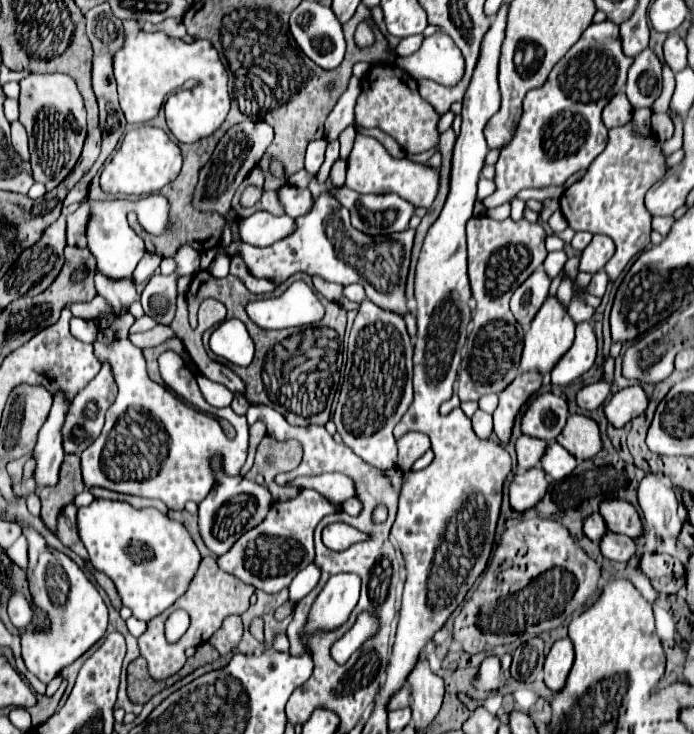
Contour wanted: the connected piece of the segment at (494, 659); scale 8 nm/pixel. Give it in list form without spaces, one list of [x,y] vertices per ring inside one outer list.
[[[486,656],[482,660],[474,676],[474,688],[478,692],[498,692],[500,688],[504,688],[504,676],[500,670],[498,656]]]

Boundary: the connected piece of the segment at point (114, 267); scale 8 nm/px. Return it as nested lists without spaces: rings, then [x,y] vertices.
[[[128,200],[92,202],[92,206],[90,206],[90,222],[86,226],[88,250],[90,250],[90,254],[94,254],[98,268],[110,278],[130,276],[146,252],[144,240],[130,228],[130,224],[126,220],[128,212],[130,212]]]

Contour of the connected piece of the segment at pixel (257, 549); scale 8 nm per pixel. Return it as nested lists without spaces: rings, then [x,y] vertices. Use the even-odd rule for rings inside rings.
[[[300,488],[298,496],[286,502],[272,502],[270,514],[254,526],[254,530],[248,530],[234,542],[234,546],[222,554],[216,562],[220,570],[226,570],[228,574],[236,576],[238,580],[254,586],[256,590],[262,590],[266,594],[278,594],[282,588],[286,588],[292,578],[312,564],[314,560],[314,528],[316,524],[334,512],[340,512],[342,504],[328,502],[320,492]]]

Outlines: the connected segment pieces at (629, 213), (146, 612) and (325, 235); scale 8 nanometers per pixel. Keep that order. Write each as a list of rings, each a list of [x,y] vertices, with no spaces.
[[[632,122],[608,132],[608,146],[590,164],[586,174],[568,186],[560,196],[560,210],[572,230],[586,230],[592,234],[606,234],[614,240],[616,252],[604,266],[610,280],[616,280],[626,264],[646,246],[650,246],[652,214],[644,206],[648,188],[664,176],[664,156],[658,150],[654,136],[636,136]]]
[[[98,498],[90,506],[78,510],[78,530],[90,554],[92,566],[98,572],[104,572],[114,582],[118,596],[122,600],[122,606],[128,606],[134,612],[134,618],[142,622],[150,622],[152,618],[162,614],[188,590],[198,570],[198,564],[202,560],[184,524],[170,520],[166,514],[162,514],[156,508],[136,510],[128,502],[114,502],[114,500]]]
[[[322,192],[312,210],[294,220],[294,232],[266,248],[256,248],[246,242],[232,242],[224,248],[224,252],[232,258],[236,254],[242,256],[248,272],[254,278],[264,278],[274,284],[286,282],[296,272],[306,272],[310,276],[320,276],[326,282],[336,282],[340,286],[348,286],[358,282],[366,290],[366,298],[374,304],[404,314],[406,298],[404,298],[404,284],[410,264],[410,250],[412,250],[414,230],[396,232],[390,236],[366,236],[350,226],[350,216],[344,206],[330,194]]]

